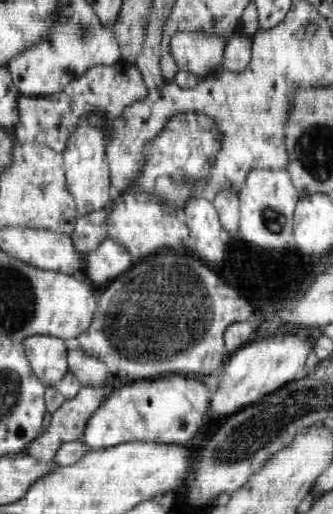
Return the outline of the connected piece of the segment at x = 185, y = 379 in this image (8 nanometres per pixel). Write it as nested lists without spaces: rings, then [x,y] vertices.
[[[186,375],[160,380],[123,381],[113,387],[105,403],[89,417],[81,441],[91,450],[136,441],[186,444],[211,418],[211,397],[213,392],[205,386],[205,382]]]

